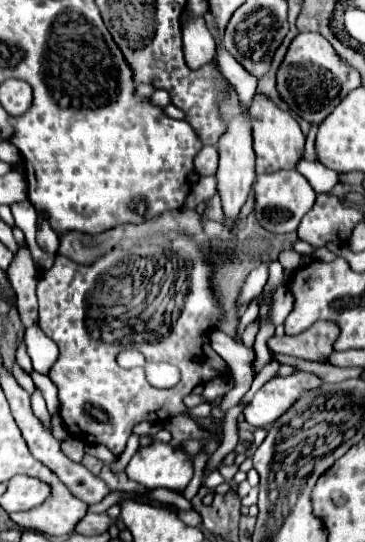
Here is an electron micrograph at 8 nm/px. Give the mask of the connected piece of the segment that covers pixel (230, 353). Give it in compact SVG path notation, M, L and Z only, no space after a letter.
M213 331L213 351L227 361L231 369L231 377L235 379L235 389L231 389L221 401L221 411L227 413L249 391L249 385L255 377L255 369L253 369L255 353L253 349L247 349L243 343L237 343L233 337L225 335L223 331Z

